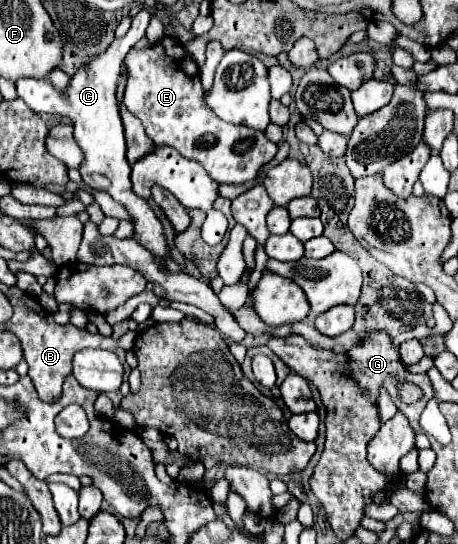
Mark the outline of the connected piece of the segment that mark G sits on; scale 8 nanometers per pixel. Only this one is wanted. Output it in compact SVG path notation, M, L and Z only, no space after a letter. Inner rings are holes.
M366 333L366 335L364 335L364 343L362 343L360 347L350 349L348 355L350 355L350 363L352 363L352 377L356 377L356 383L364 389L364 393L366 393L372 401L376 401L376 399L378 399L378 387L380 387L380 385L386 385L386 389L388 389L388 393L392 395L392 399L394 399L398 411L402 411L402 413L408 417L412 429L414 429L416 433L424 433L424 429L420 427L418 421L420 421L420 413L424 411L426 403L434 397L434 387L432 387L428 375L414 375L414 373L408 373L408 371L404 369L404 365L400 363L400 355L396 353L396 349L394 349L392 343L390 343L390 335L388 335L388 333ZM400 381L408 381L408 383L414 383L416 387L420 387L420 389L422 389L422 399L418 399L416 403L410 403L410 405L404 403L404 401L400 399L400 395L396 393L396 385L398 385Z

